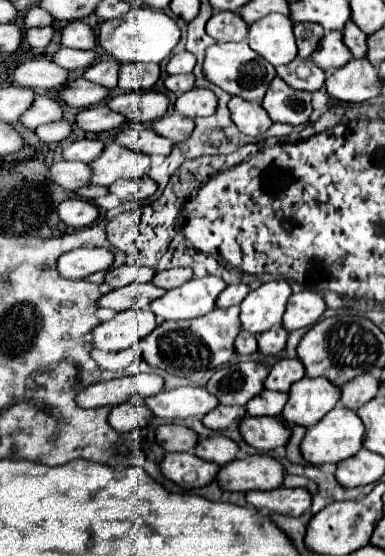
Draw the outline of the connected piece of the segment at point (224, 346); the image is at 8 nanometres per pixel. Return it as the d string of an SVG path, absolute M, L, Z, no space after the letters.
M227 307L227 309L213 309L211 313L197 317L197 319L185 319L185 321L163 321L143 343L141 357L151 365L159 367L171 375L177 377L191 377L195 371L211 371L219 365L225 365L233 353L235 353L235 337L241 331L241 319L239 319L239 307Z

